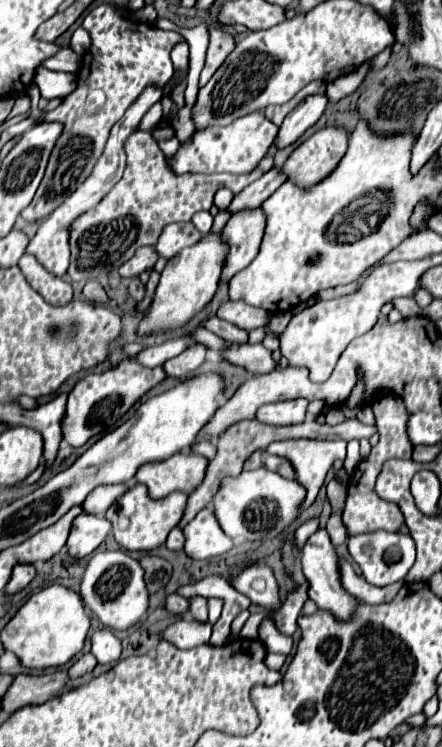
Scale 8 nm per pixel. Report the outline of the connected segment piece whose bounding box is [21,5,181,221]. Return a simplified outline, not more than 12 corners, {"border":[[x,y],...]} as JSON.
{"border":[[83,19],[93,45],[77,89],[45,121],[65,129],[25,221],[55,211],[91,175],[111,127],[174,73],[175,31]]}

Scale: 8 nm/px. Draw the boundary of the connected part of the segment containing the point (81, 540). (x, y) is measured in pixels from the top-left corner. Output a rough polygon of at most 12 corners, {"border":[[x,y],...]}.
{"border":[[79,515],[67,539],[71,557],[81,559],[105,541],[111,523]]}

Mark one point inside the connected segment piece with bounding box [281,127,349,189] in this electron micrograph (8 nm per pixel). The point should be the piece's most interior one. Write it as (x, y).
(310, 163)

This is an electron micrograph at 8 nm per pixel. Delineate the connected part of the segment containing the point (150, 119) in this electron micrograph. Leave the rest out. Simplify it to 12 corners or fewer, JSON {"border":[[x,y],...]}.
{"border":[[161,103],[145,113],[139,129],[153,129],[163,117]]}

